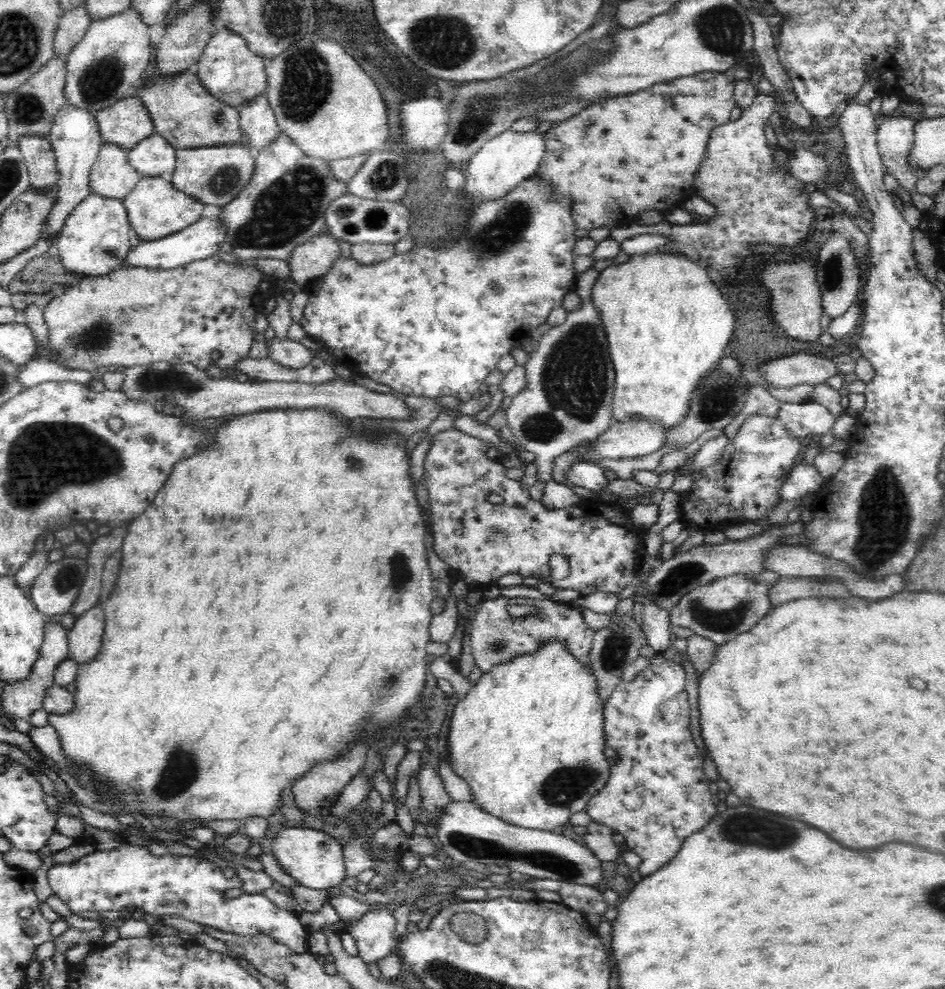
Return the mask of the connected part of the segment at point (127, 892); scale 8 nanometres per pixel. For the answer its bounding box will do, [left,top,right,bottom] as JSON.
[47,841,308,954]

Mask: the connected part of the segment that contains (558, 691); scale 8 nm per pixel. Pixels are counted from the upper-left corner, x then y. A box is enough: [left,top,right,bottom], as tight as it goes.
[447,638,612,831]

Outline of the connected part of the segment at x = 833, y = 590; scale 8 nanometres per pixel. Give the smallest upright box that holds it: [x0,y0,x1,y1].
[771,577,846,609]

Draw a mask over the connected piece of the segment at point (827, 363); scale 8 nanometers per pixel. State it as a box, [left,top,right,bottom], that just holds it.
[758,352,841,388]

